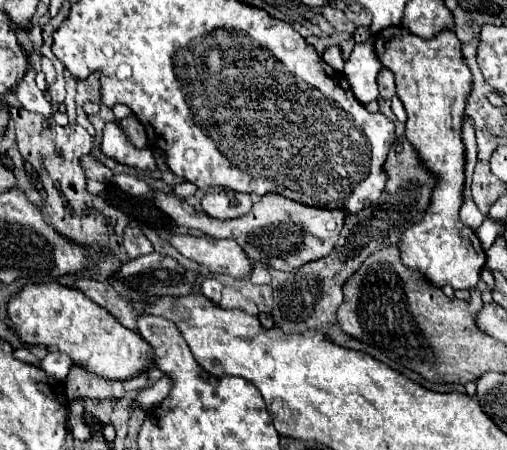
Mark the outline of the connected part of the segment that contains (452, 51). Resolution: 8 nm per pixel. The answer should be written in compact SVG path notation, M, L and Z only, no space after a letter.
M385 28L375 36L375 50L381 64L395 74L397 94L407 112L407 138L417 146L419 158L439 180L423 220L401 234L401 260L405 266L423 272L439 288L449 284L455 290L471 290L477 286L485 266L485 250L475 232L459 220L465 182L461 122L471 90L471 72L463 62L461 42L451 30L423 40L403 28Z

